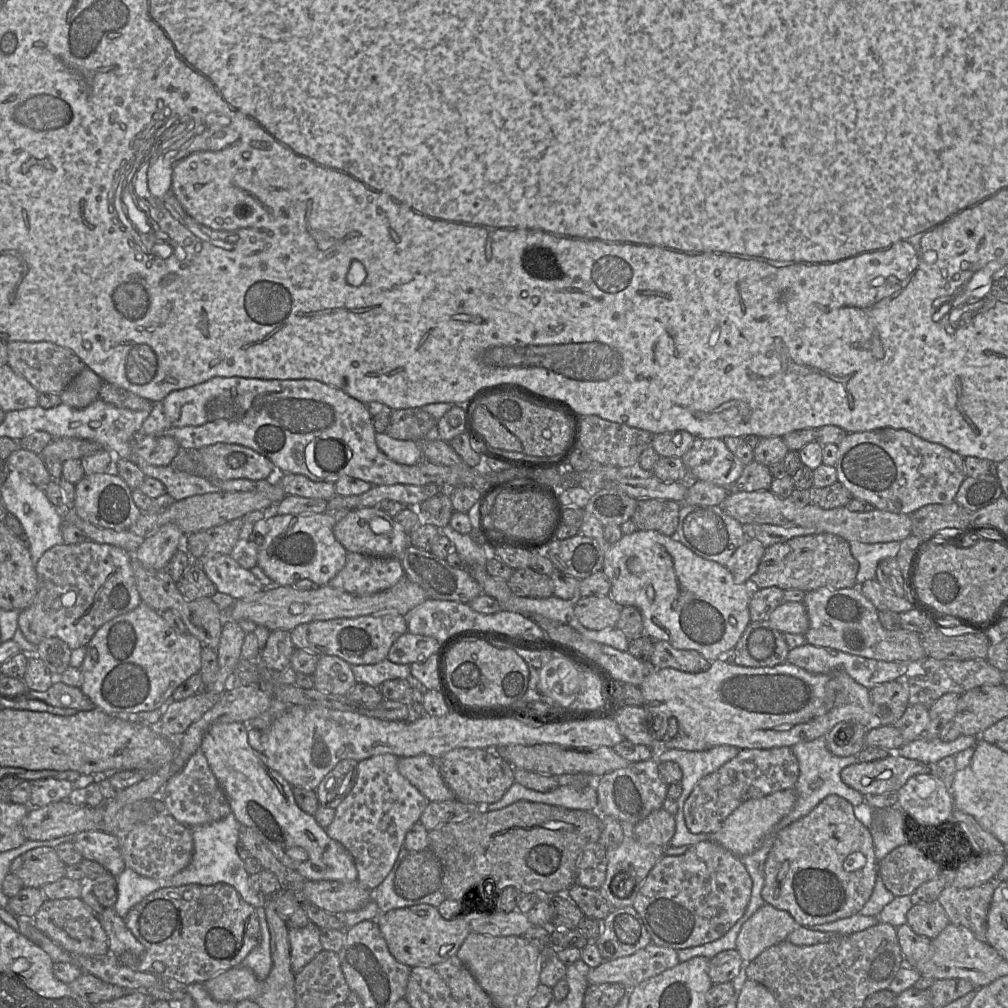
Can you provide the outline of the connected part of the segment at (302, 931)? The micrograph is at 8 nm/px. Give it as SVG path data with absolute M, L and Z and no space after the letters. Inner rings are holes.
M312 922L303 928L289 928L288 938L292 970L297 974L323 950L320 928Z

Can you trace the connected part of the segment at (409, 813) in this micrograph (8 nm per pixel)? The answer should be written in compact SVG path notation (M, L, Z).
M380 754L357 764L356 782L334 809L332 823L325 828L327 835L339 842L353 857L358 882L373 891L389 874L403 847L406 833L419 818L429 801L397 768L398 757Z

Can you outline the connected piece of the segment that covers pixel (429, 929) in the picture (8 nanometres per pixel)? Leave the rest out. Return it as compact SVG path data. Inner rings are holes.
M418 904L381 913L376 919L391 955L400 963L413 967L430 967L457 954L471 933L465 915L444 919L438 909L429 904Z

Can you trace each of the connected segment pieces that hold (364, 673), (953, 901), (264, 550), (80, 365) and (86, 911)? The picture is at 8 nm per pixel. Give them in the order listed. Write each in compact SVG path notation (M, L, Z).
M387 658L376 664L351 665L357 683L365 683L375 688L385 680L407 679L413 687L423 690L423 685L411 676L410 665L391 662Z
M994 880L972 888L957 888L948 884L937 901L951 924L969 929L976 939L986 942L987 916L995 887Z
M269 512L266 517L267 534L258 551L258 566L281 586L293 586L300 579L309 579L317 586L328 585L345 566L348 553L334 535L337 519L338 516L333 513L279 515Z
M10 342L7 343L7 352L7 364L14 372L25 378L38 393L60 395L86 367L86 364L72 350L51 342Z
M81 898L45 900L32 922L44 935L71 954L103 956L110 953L108 936L99 918Z

